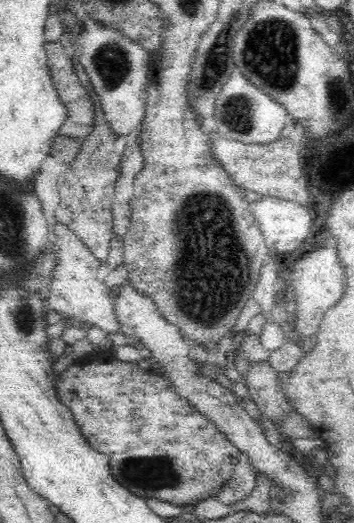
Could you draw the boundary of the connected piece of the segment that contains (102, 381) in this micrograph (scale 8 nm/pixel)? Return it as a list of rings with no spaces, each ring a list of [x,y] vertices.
[[[101,355],[95,363],[69,367],[56,378],[54,388],[57,400],[69,408],[87,443],[109,457],[115,482],[137,497],[153,497],[182,507],[194,505],[219,493],[236,469],[240,453],[227,436],[187,399],[180,397],[169,380],[161,375],[147,375],[136,363],[123,363],[114,355]]]

